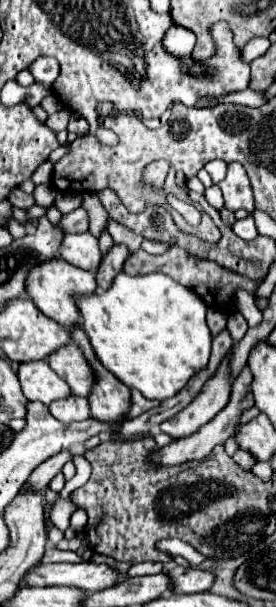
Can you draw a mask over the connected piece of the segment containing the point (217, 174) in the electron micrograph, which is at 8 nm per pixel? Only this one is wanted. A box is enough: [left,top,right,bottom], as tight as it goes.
[205,160,227,184]

